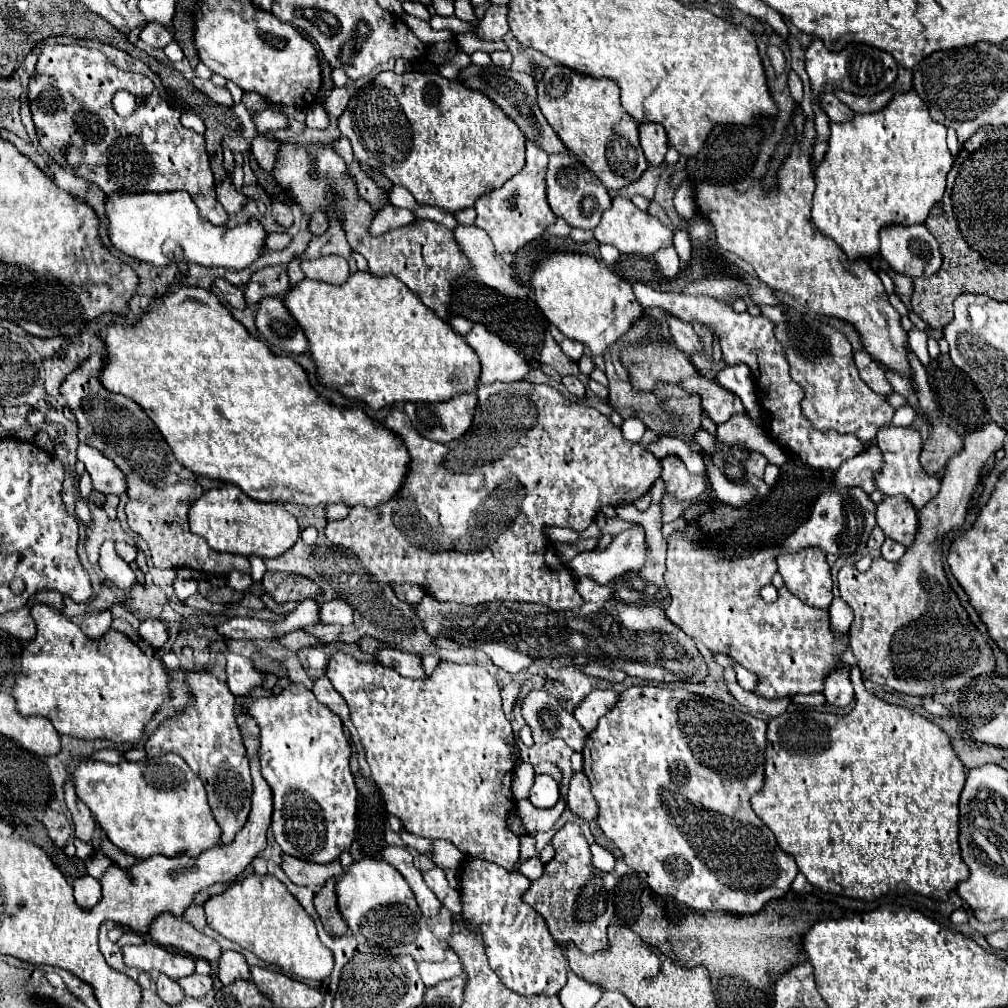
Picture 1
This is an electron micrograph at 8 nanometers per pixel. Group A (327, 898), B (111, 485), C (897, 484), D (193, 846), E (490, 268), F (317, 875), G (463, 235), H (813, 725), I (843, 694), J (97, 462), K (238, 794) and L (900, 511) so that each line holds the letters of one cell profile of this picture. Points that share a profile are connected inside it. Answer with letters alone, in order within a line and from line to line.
A
B J
C
D
E G
F
H
I
K
L

